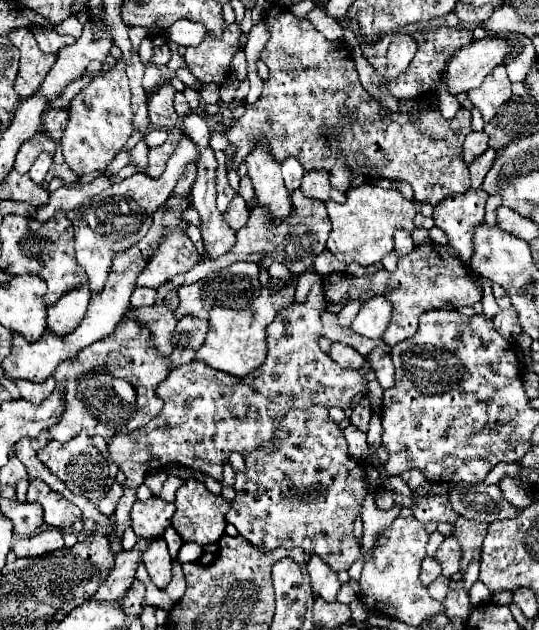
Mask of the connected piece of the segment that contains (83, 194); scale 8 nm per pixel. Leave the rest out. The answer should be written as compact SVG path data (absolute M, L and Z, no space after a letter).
M100 176L100 178L96 178L94 182L90 182L86 186L78 186L78 184L76 186L62 186L62 188L54 190L50 194L48 206L44 206L44 208L36 210L34 214L30 214L30 218L46 222L56 214L56 210L74 210L82 200L90 200L92 196L100 194L102 190L106 190L110 186L112 186L112 182L110 182L108 176L104 176L104 178Z

